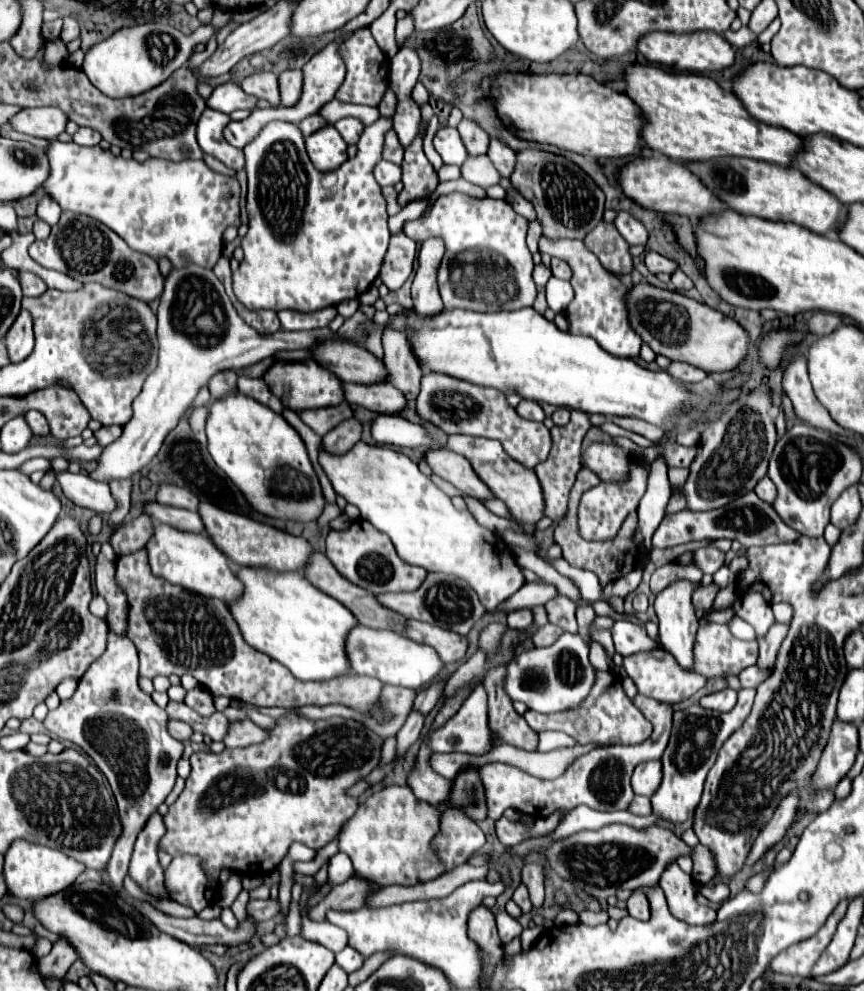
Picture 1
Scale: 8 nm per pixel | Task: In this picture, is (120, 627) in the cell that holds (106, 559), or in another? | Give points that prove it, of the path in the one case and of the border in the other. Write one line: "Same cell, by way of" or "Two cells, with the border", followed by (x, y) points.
Same cell, by way of (110, 594)

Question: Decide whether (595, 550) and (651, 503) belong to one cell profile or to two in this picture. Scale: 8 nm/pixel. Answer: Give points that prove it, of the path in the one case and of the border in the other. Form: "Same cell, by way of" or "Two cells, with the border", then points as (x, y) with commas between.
Two cells, with the border (636, 512), (638, 515), (638, 525), (635, 529), (633, 540), (637, 544), (637, 547), (640, 549), (641, 553)

